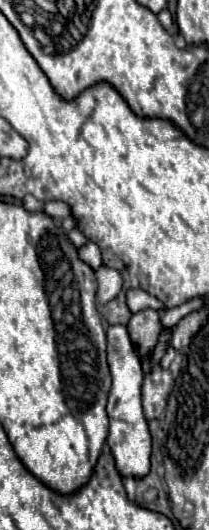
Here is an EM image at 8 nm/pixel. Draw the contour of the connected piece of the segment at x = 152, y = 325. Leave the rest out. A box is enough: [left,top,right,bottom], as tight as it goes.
[127,309,161,357]

